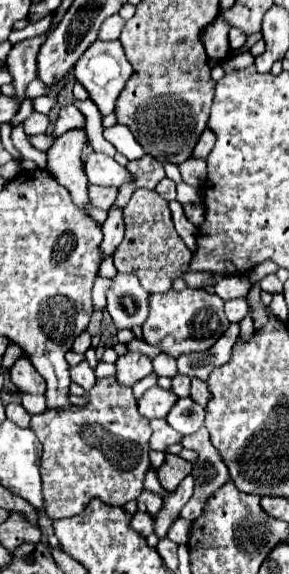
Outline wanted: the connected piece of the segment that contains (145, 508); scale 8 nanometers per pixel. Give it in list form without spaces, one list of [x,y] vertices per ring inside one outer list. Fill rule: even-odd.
[[[147,489],[137,497],[137,511],[149,513],[149,515],[155,515],[161,509],[161,505],[163,505],[163,499],[157,493],[151,493]]]

